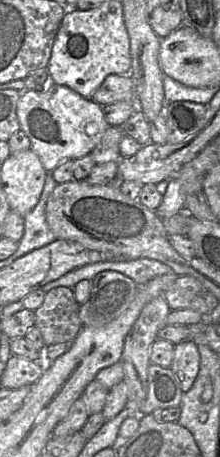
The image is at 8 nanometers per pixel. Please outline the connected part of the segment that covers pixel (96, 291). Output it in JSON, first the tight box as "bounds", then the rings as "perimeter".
{"bounds":[79,271,137,327],"perimeter":[[[104,271],[91,281],[89,299],[79,306],[82,327],[100,327],[117,319],[131,304],[137,284],[129,277]]]}

